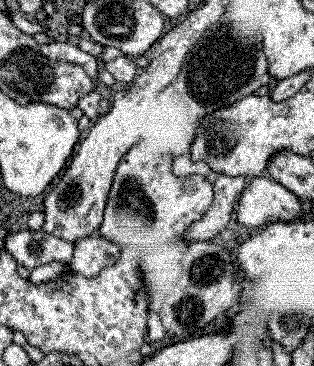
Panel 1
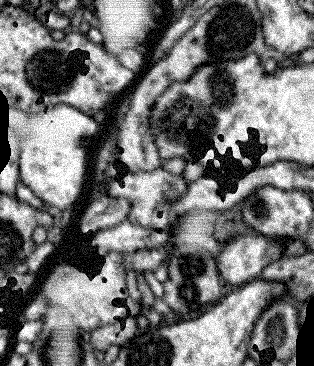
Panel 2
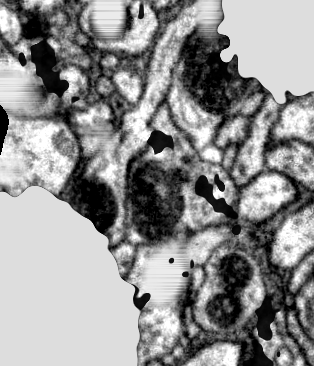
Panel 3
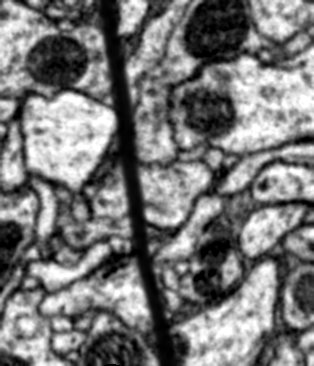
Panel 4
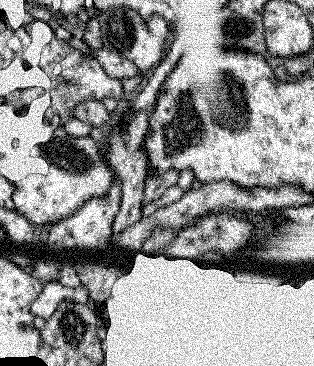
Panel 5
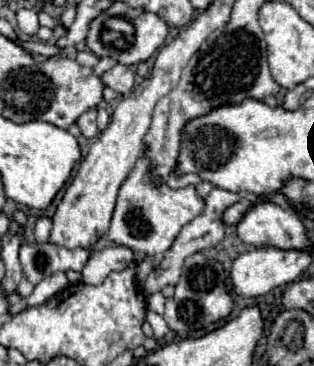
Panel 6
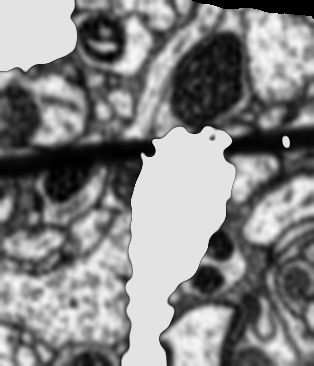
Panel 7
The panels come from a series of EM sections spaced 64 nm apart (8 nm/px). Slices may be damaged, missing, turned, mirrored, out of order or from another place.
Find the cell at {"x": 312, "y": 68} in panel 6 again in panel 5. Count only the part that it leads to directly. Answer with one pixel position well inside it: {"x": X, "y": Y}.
{"x": 288, "y": 31}

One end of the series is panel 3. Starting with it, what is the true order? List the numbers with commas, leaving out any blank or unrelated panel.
3, 7, 1, 6, 4, 2, 5

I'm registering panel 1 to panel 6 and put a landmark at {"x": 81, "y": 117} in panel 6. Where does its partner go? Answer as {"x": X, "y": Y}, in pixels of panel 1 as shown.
{"x": 83, "y": 100}

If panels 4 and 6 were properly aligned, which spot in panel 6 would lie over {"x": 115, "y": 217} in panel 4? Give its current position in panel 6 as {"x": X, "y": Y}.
{"x": 68, "y": 247}

